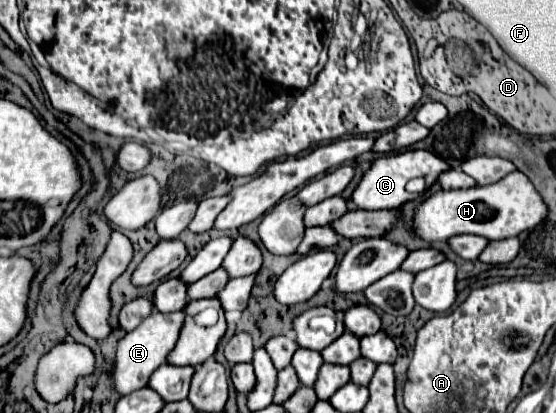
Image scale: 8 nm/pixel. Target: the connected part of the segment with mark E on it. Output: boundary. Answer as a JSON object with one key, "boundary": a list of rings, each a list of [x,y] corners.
{"boundary":[[[152,312],[148,318],[144,318],[144,322],[140,322],[138,328],[134,328],[132,332],[126,332],[126,336],[122,336],[118,340],[110,380],[112,380],[114,390],[120,396],[144,388],[148,382],[148,374],[152,374],[152,370],[156,370],[156,366],[164,364],[168,350],[172,350],[172,346],[176,344],[176,338],[180,332],[180,322],[184,322],[184,312],[170,312],[170,314]]]}

